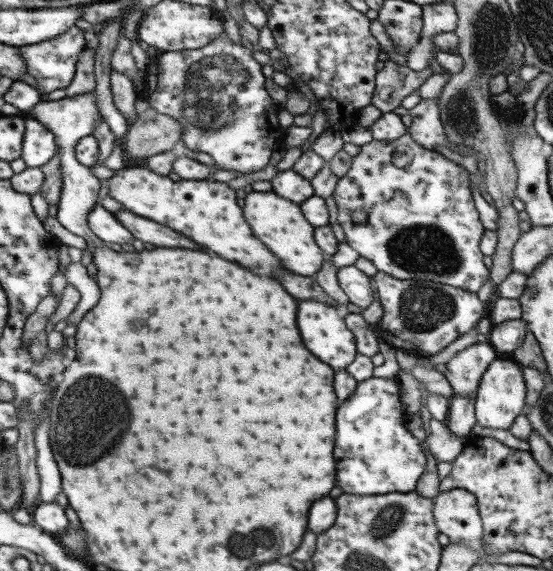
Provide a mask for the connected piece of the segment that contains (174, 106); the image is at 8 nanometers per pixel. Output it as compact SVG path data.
M226 32L200 49L162 52L150 58L146 69L146 84L150 87L148 103L159 114L177 119L182 125L182 143L192 151L208 153L217 169L232 169L241 174L254 173L271 163L272 152L283 150L286 130L272 127L268 120L272 100L262 73L263 65L252 57L252 50L235 43Z

